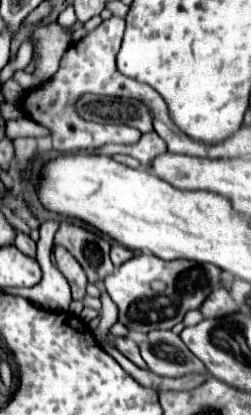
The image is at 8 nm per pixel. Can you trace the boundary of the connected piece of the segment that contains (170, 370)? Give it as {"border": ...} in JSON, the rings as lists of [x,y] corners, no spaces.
{"border":[[[156,330],[140,342],[140,354],[148,368],[166,378],[178,378],[190,372],[206,372],[202,362],[186,348],[186,344],[172,330]]]}

